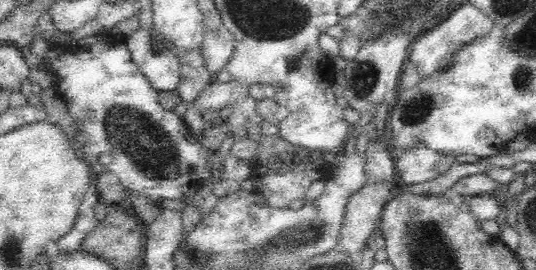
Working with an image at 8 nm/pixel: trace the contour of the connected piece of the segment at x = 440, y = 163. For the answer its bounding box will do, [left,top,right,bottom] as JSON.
[397,148,455,186]

